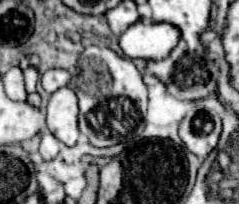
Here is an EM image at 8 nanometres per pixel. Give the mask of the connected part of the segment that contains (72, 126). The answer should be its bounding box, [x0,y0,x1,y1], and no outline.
[46,87,80,145]

